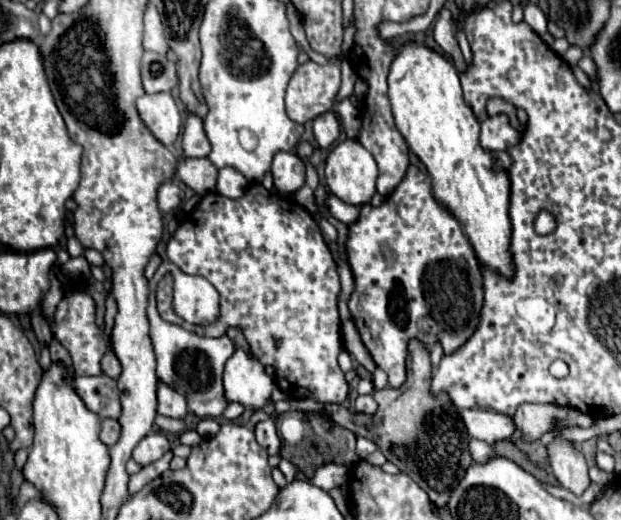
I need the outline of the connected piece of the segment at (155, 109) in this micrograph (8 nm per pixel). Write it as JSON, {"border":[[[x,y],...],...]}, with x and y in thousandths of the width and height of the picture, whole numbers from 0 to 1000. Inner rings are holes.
{"border":[[[275,179],[230,183],[221,190],[221,213],[227,233],[246,256],[253,271],[275,283],[291,248],[291,221]]]}

